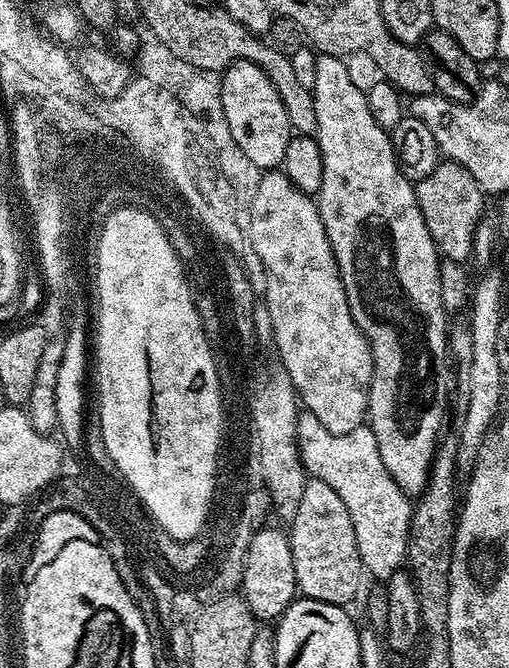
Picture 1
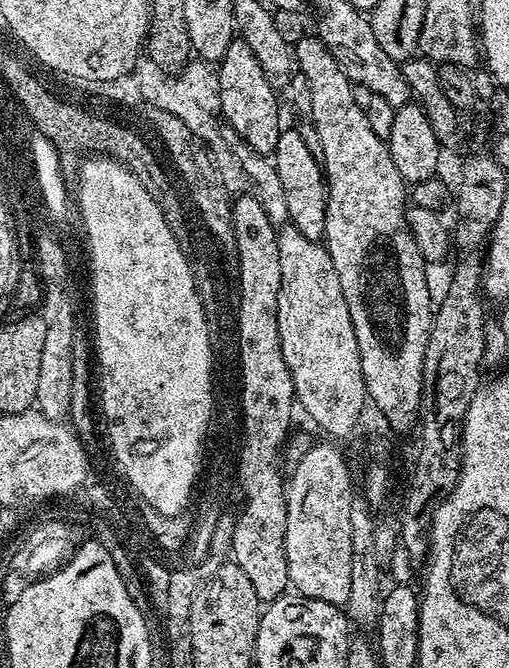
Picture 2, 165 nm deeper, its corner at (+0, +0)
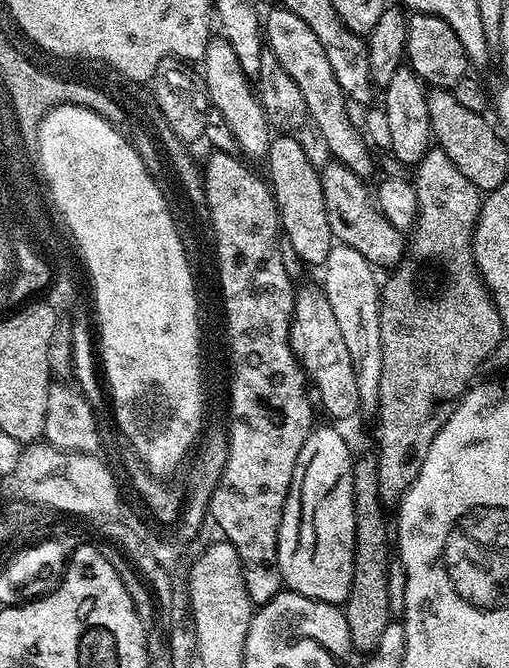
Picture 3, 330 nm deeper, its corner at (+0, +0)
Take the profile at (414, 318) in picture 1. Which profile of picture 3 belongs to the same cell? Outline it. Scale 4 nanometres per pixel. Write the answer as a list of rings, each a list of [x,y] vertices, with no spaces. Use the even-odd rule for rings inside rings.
[[[277,6],[272,13],[265,15],[262,20],[262,35],[266,41],[267,51],[278,58],[282,70],[294,78],[298,90],[302,90],[302,98],[306,98],[306,106],[311,123],[322,130],[326,138],[326,146],[330,146],[333,161],[346,165],[351,172],[361,178],[368,178],[372,172],[373,149],[369,141],[362,135],[361,129],[352,125],[352,120],[347,116],[349,101],[343,90],[338,86],[338,78],[334,78],[334,69],[331,68],[326,58],[326,50],[322,50],[322,42],[314,35],[314,30],[298,18],[298,14],[289,8]]]

